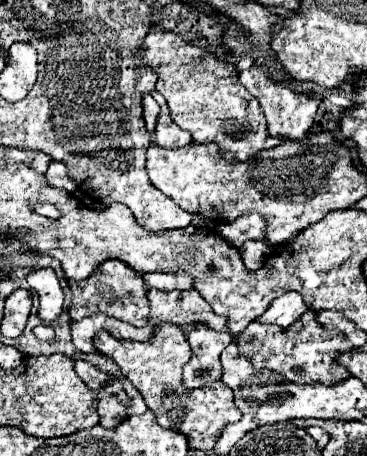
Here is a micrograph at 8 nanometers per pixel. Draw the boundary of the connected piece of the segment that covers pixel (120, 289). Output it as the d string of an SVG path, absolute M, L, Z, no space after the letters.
M104 260L86 282L88 282L88 286L82 288L82 282L68 280L68 286L72 288L72 294L74 294L72 304L68 308L72 320L82 320L92 314L108 314L108 316L128 322L132 326L144 326L148 322L150 304L146 298L144 280L128 264L124 264L120 260Z

